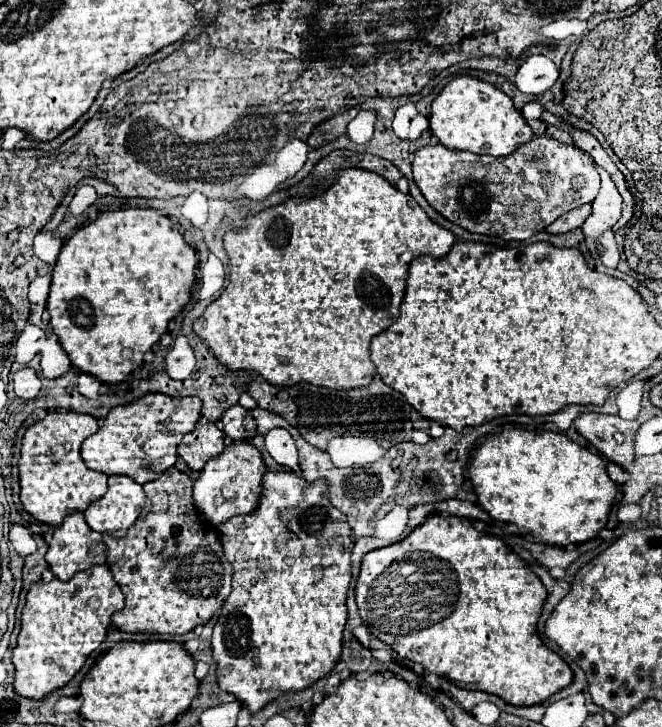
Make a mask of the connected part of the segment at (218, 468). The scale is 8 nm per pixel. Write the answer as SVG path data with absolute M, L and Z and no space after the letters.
M233 442L225 448L223 456L215 456L201 470L199 478L193 482L193 502L197 510L215 526L237 514L251 514L261 500L265 472L267 466L261 458L261 452L251 442Z

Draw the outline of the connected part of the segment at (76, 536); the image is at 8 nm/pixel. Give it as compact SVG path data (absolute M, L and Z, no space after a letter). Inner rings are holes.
M75 512L69 518L65 518L63 526L53 530L53 538L47 550L47 564L49 564L49 570L55 574L55 578L71 580L77 572L89 570L91 566L97 566L97 564L105 564L105 558L107 558L105 552L107 552L107 546L103 542L103 536L89 528L81 512Z

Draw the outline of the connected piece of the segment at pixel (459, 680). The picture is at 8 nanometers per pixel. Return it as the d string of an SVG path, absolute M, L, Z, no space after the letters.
M433 514L401 542L365 554L355 600L363 624L375 638L389 644L401 658L421 664L425 672L443 676L459 688L483 690L513 706L535 706L573 680L569 664L537 636L537 622L547 600L545 586L503 540L477 532L467 518Z

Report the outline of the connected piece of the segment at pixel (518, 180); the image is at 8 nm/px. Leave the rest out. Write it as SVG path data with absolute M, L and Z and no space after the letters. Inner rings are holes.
M549 136L533 138L531 144L523 144L521 148L517 148L517 152L503 158L457 152L441 144L423 146L413 154L413 180L425 200L449 222L465 228L467 232L499 236L505 242L529 240L533 234L545 230L565 212L589 204L599 192L599 174L591 156L579 150L577 146L567 146Z

